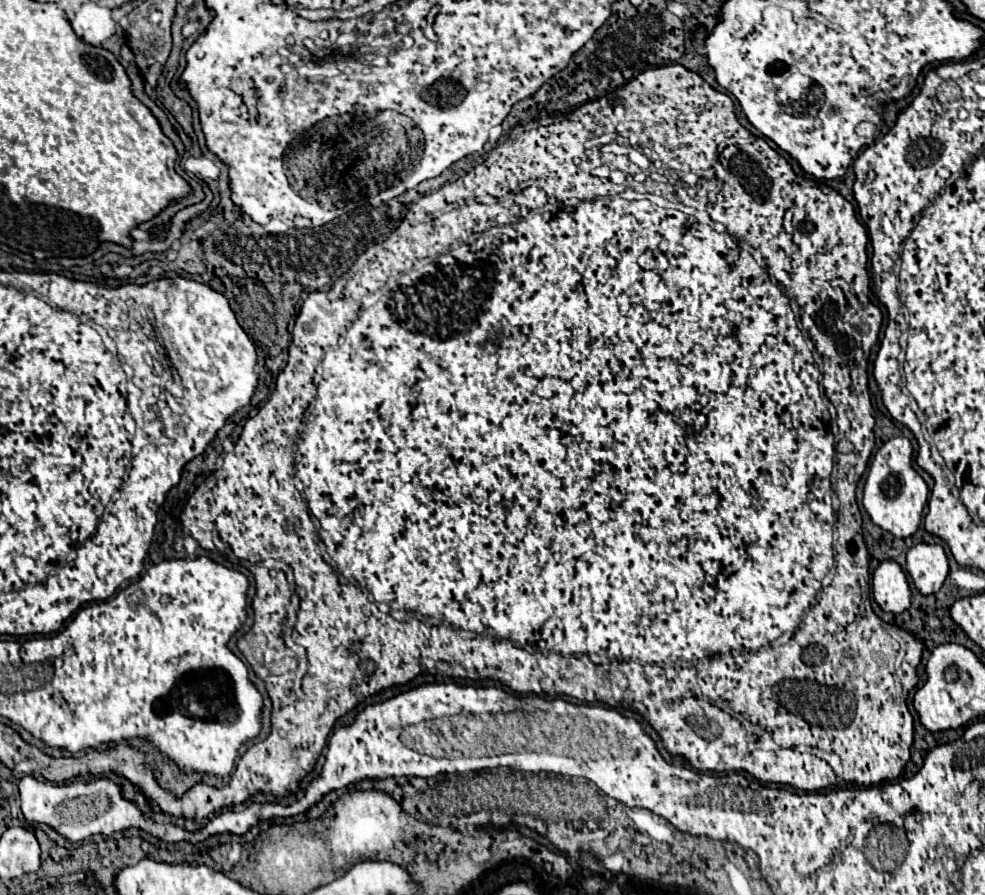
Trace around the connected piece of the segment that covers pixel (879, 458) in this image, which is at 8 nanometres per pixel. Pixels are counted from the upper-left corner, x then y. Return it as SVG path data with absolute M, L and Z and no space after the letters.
M895 436L885 442L873 456L869 466L869 476L865 482L863 506L871 520L883 530L891 532L897 538L907 538L917 532L923 508L929 498L927 482L913 468L913 446L905 436Z

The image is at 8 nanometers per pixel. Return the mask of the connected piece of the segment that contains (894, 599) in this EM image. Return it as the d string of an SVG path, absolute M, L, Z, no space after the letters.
M885 560L873 572L873 598L885 612L909 608L909 582L895 560Z

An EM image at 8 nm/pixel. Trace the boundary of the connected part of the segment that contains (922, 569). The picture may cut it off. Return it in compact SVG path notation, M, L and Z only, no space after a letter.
M915 544L907 552L907 570L921 594L933 594L937 592L947 574L949 574L949 564L947 556L941 544Z

